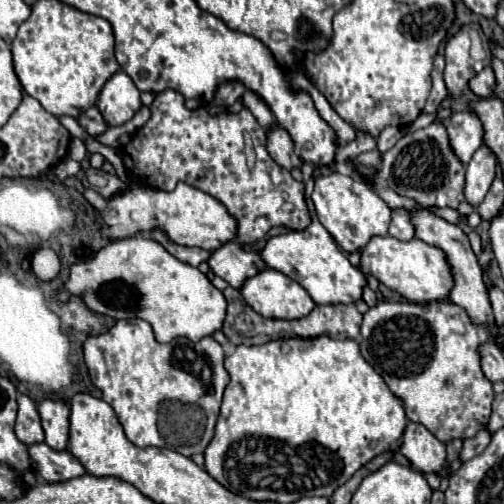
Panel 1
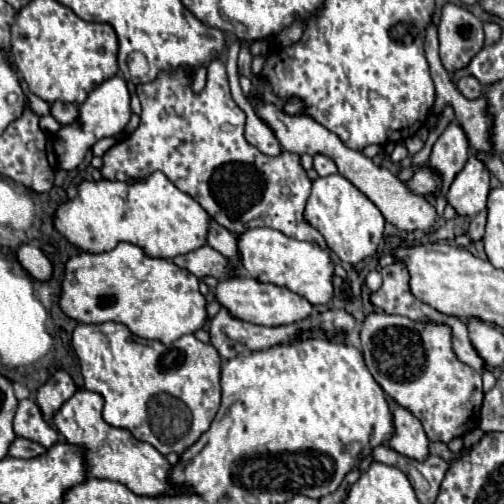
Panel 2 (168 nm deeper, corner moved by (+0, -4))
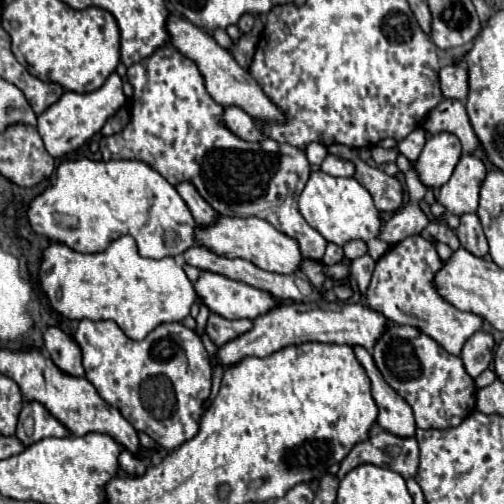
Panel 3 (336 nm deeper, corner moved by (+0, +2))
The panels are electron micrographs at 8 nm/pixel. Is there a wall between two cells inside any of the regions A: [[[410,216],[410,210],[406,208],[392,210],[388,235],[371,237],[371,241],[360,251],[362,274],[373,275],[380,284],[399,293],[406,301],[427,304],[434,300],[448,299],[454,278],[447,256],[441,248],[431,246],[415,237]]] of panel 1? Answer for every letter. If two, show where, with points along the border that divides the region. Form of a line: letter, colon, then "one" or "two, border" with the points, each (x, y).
A: two, border (388, 235), (403, 240), (414, 237)

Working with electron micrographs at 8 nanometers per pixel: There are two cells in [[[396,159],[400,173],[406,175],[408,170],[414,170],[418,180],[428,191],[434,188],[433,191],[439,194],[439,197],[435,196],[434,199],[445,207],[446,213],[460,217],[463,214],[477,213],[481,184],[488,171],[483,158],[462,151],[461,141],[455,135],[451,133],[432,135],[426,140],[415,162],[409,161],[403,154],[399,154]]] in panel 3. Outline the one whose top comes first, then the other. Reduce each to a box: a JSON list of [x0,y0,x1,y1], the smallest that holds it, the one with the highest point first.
[[396,133,462,191],[435,153,487,216]]

